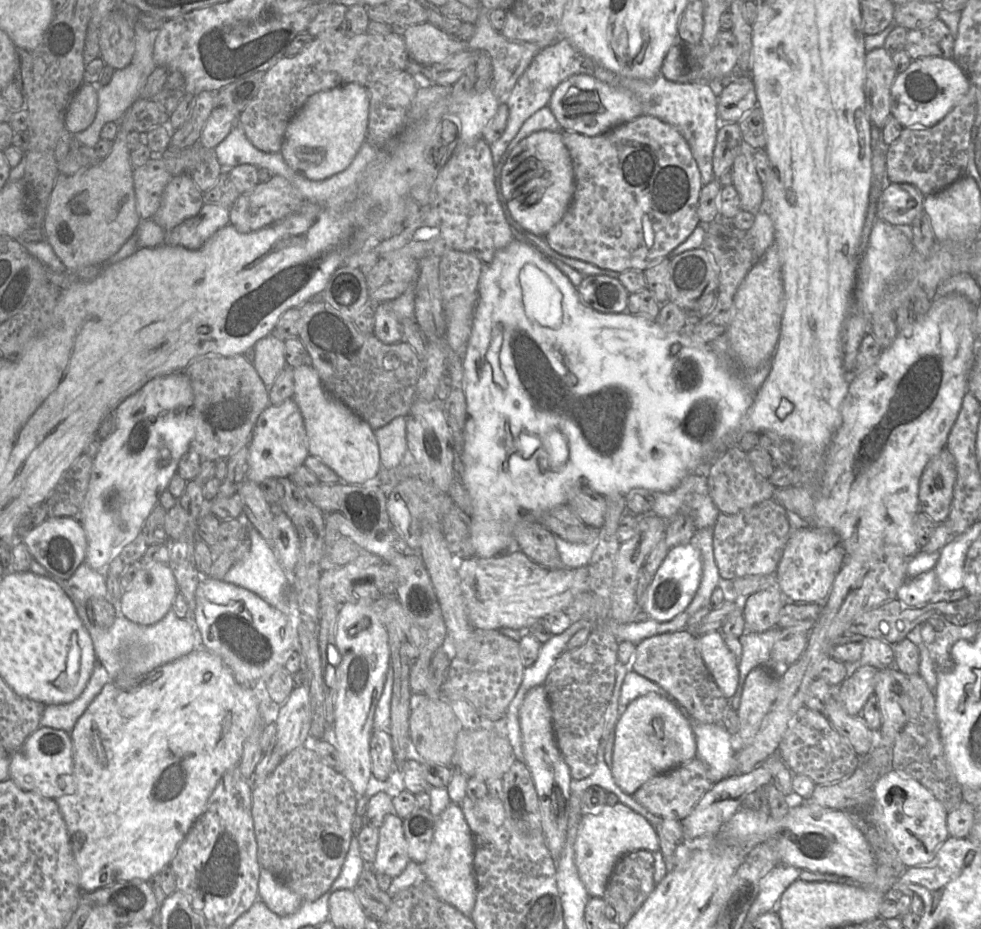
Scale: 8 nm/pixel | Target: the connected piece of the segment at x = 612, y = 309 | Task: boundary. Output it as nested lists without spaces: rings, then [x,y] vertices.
[[[584,276],[577,291],[582,302],[598,312],[612,314],[627,311],[629,293],[618,278]]]

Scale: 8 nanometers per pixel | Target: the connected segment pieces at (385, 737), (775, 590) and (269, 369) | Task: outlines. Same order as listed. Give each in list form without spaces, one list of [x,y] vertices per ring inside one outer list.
[[[373,730],[370,739],[372,773],[377,780],[386,781],[396,768],[390,732]]]
[[[777,585],[746,597],[742,611],[746,631],[763,633],[774,628],[785,601]]]
[[[272,333],[258,340],[250,353],[245,354],[266,387],[270,388],[277,376],[287,367],[285,342]]]

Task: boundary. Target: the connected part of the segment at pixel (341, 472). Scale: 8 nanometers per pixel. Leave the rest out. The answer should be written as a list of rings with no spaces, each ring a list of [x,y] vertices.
[[[309,362],[293,369],[293,399],[304,419],[311,456],[319,458],[346,484],[364,484],[381,469],[380,453],[374,429],[322,385],[317,371]]]

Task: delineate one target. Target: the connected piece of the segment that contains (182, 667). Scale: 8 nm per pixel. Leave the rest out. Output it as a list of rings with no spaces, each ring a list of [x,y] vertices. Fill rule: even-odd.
[[[204,648],[196,649],[186,656],[157,667],[136,679],[113,679],[116,679],[116,682],[111,681],[103,687],[72,731],[75,791],[73,794],[55,799],[68,827],[73,853],[79,868],[82,892],[92,892],[134,879],[147,881],[152,876],[159,874],[166,866],[170,866],[179,845],[194,821],[203,812],[220,778],[230,768],[238,765],[246,739],[256,726],[261,725],[263,729],[265,724],[276,722],[280,707],[280,704],[273,702],[270,698],[266,682],[254,686],[239,684],[222,660]]]

